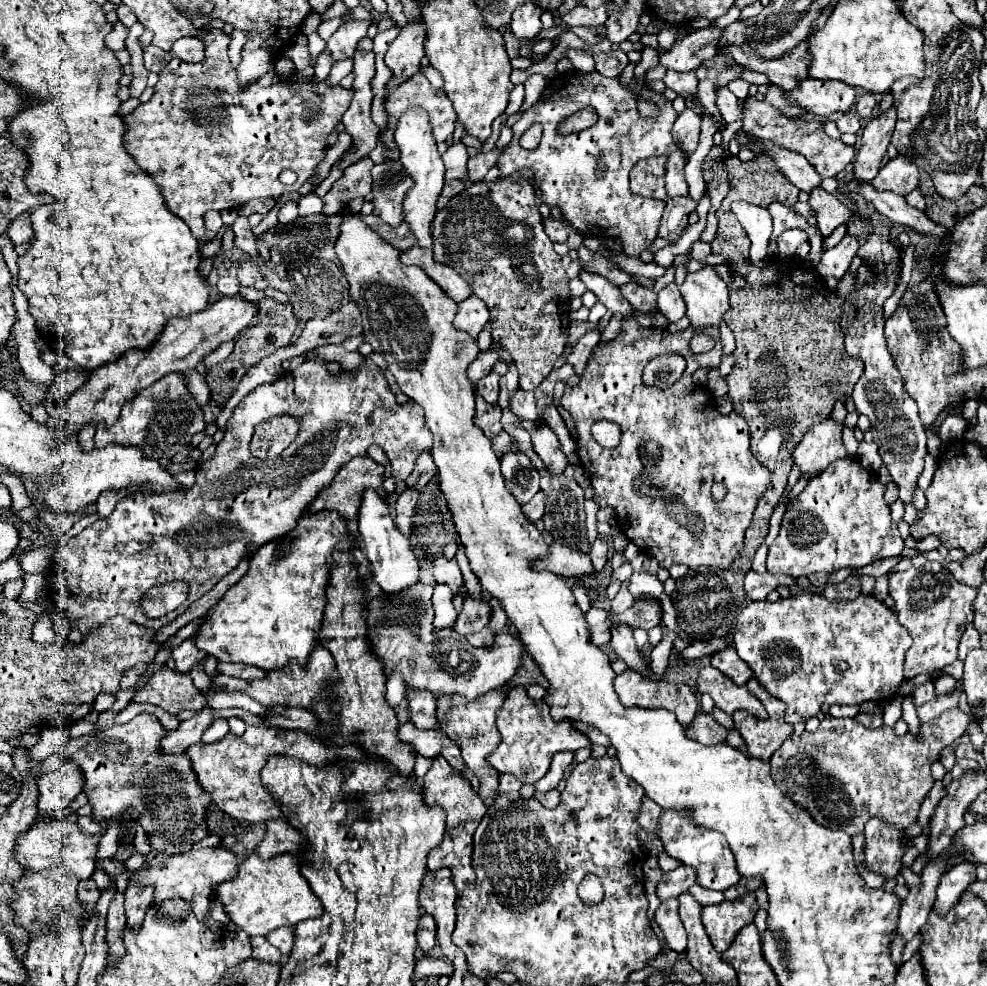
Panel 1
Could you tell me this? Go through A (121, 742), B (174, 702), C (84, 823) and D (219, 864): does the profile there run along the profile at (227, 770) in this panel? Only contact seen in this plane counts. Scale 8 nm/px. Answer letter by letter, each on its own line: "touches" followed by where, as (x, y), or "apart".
A: touches (197, 777)
B: apart
C: apart
D: apart

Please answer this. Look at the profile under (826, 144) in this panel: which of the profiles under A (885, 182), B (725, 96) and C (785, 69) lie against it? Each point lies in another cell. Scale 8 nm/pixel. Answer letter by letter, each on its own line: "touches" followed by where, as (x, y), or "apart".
A: apart
B: touches (744, 111)
C: touches (779, 86)

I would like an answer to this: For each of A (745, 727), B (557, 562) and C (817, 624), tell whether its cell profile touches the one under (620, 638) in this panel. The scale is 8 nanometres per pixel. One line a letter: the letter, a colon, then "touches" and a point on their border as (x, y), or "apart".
A: apart
B: apart
C: apart

